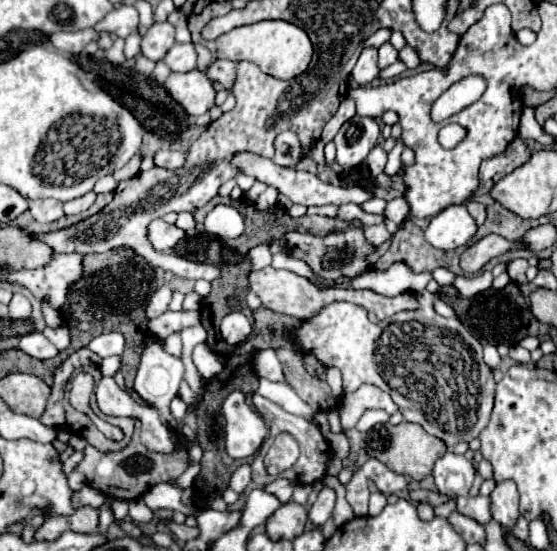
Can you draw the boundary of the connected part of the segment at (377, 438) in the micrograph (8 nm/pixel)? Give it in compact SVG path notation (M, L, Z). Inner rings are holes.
M377 423L365 437L365 451L367 451L367 455L385 463L391 471L395 471L399 475L407 475L415 481L421 481L423 477L427 477L433 471L435 461L447 451L447 447L439 437L429 435L417 423L399 423L399 425ZM387 439L389 439L389 447L387 447Z

